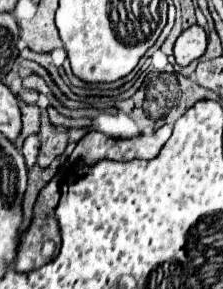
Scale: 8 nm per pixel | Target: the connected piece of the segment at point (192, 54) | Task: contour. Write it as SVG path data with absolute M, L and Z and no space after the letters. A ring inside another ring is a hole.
M191 25L185 29L179 39L175 41L175 59L179 65L189 65L191 61L199 59L207 47L207 33L201 25Z

